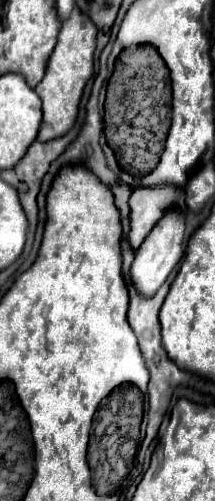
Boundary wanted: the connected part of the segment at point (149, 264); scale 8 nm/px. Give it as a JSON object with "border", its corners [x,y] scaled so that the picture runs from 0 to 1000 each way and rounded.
{"border":[[[777,421],[777,429],[758,429],[758,437],[665,481],[609,529],[609,557],[637,581],[656,581],[656,589],[721,589],[740,573],[767,565],[767,557],[786,553],[786,545],[805,541],[805,533],[851,513],[851,461],[860,461],[860,433],[823,421]]]}

